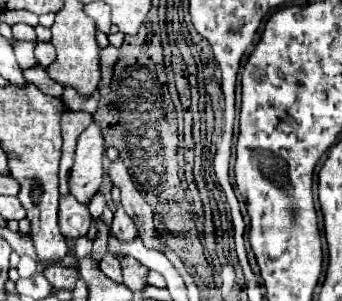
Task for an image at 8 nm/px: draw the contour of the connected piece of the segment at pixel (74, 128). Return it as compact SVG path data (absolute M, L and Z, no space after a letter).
M65 111L61 115L61 133L63 133L63 157L60 160L59 168L59 192L69 193L67 187L67 175L73 165L73 151L75 151L75 141L91 125L91 115L87 113L75 113L75 111Z

